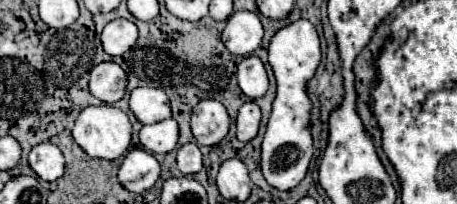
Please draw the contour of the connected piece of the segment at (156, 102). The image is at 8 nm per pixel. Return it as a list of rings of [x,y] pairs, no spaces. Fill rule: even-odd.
[[[136,87],[130,93],[130,111],[140,123],[156,123],[170,117],[170,103],[164,91],[156,87]]]

